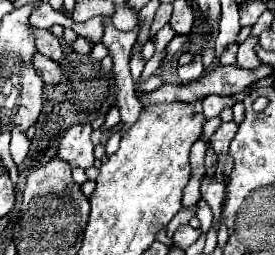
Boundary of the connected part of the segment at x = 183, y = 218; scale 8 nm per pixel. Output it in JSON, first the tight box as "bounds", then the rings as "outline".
{"bounds":[165,206,195,238],"outline":[[[195,206],[193,208],[183,208],[167,226],[165,226],[165,232],[167,232],[167,238],[173,238],[173,234],[175,234],[175,230],[179,228],[179,226],[183,226],[183,224],[189,224],[189,220],[191,220],[191,216],[195,216]]]}

